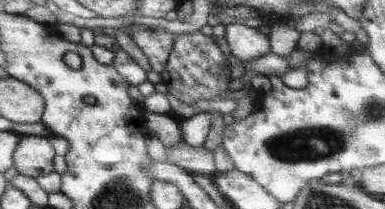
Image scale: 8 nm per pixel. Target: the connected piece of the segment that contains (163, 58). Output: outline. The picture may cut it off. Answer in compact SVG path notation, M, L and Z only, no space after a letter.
M127 24L127 27L133 30L130 37L147 56L152 70L161 74L169 62L177 35L143 24Z

